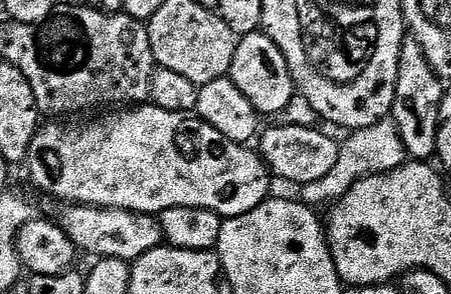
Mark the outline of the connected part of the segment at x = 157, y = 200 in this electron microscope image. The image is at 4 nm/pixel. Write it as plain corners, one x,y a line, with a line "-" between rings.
132,106
121,112
124,112
121,116
108,116
105,120
92,120
89,124
78,125
77,128
63,128
60,125
63,123
60,122
45,123
33,139
26,161
26,169
28,168
29,174
32,175
33,186
38,191
52,196
48,198
56,202
89,204
95,208
121,208
122,210
155,216
170,210
174,206
205,208
211,212
217,212
221,218
241,216
250,210
254,210
264,200
269,199
268,180
270,181
270,173
268,165
264,163
264,157
260,155
259,151
253,150
249,145
230,142
230,138
226,138
226,134
218,134
218,130
214,130
214,126
210,126
205,120
192,114
172,113
170,110
164,110
157,106

